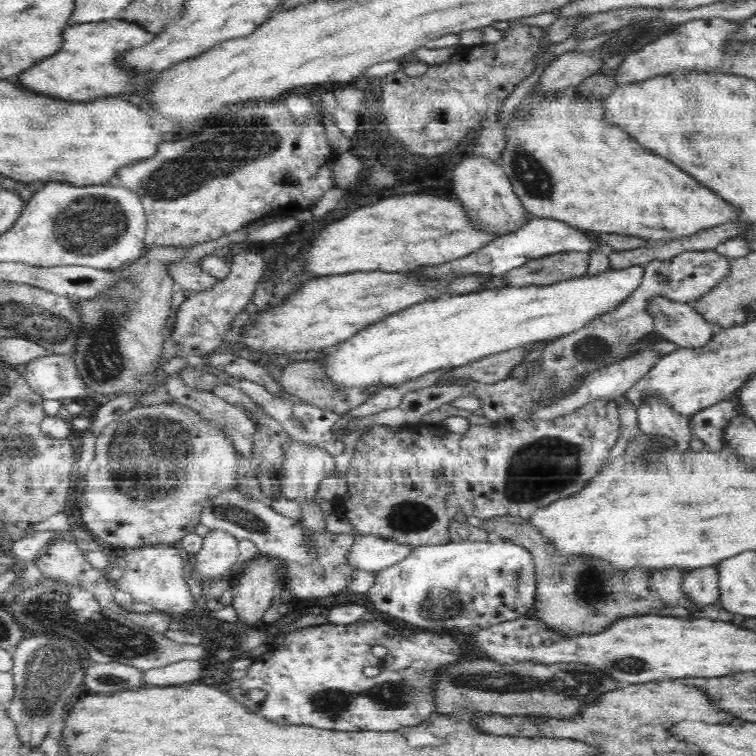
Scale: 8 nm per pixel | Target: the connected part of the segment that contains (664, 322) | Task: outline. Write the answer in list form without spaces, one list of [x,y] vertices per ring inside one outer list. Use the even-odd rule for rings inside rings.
[[[658,299],[652,304],[652,316],[656,321],[657,334],[661,340],[676,344],[677,348],[686,350],[702,350],[714,342],[717,329],[708,324],[700,315],[696,314],[690,305],[671,303],[669,300]]]

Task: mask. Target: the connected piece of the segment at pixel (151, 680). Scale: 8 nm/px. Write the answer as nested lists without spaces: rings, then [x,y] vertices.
[[[184,659],[168,666],[143,671],[141,674],[144,684],[166,686],[166,684],[182,684],[196,680],[201,676],[201,672],[202,665],[198,659]]]

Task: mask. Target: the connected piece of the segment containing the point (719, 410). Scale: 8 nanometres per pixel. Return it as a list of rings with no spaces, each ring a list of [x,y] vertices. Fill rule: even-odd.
[[[727,399],[689,416],[696,438],[704,443],[704,450],[714,454],[726,451],[721,441],[721,430],[725,422],[738,412],[733,400]]]

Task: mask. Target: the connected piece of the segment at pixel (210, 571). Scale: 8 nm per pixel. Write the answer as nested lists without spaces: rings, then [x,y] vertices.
[[[210,529],[203,537],[200,552],[192,556],[196,564],[194,571],[201,574],[201,582],[208,587],[214,577],[222,578],[236,562],[239,551],[239,538],[222,529]]]

